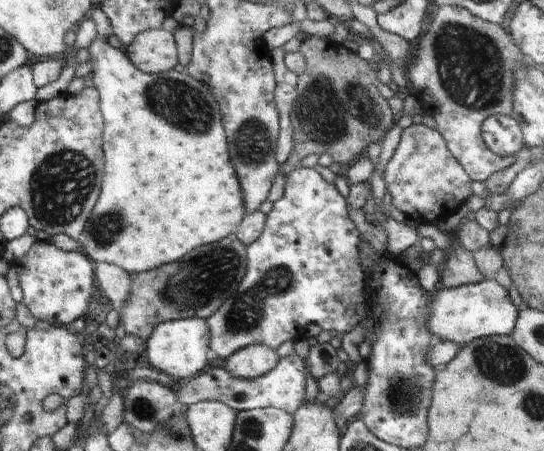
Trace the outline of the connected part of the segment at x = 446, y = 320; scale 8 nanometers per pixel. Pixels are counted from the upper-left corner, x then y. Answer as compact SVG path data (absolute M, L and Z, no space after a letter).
M484 279L467 286L434 290L427 328L432 337L453 341L461 347L479 338L512 335L517 327L519 313L510 299L508 289L496 280Z

